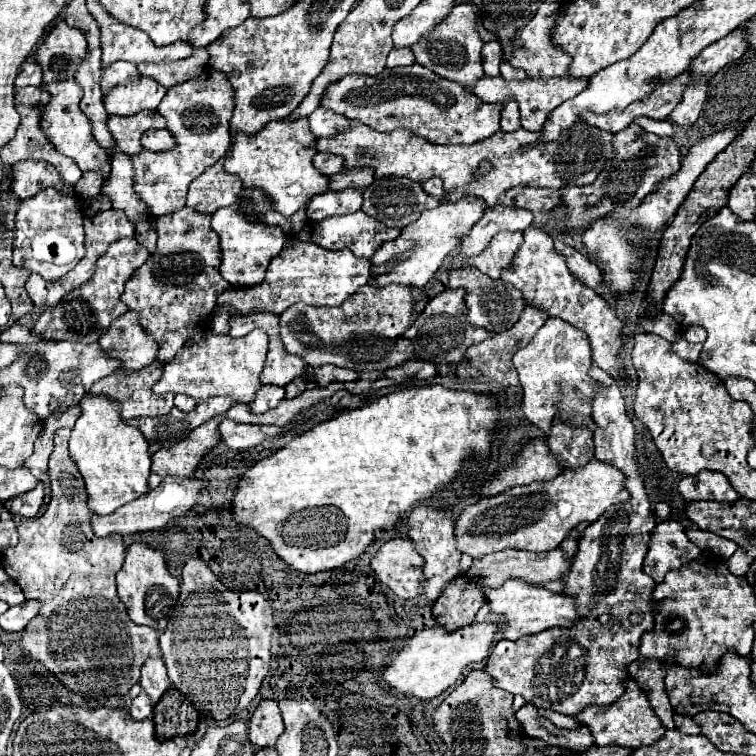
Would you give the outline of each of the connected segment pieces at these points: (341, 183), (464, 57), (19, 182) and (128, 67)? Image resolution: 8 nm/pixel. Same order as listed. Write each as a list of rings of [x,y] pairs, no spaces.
[[[357,168],[357,170],[341,170],[339,174],[331,176],[331,190],[345,190],[345,188],[367,188],[373,182],[375,174],[371,168]]]
[[[457,4],[449,16],[425,38],[421,38],[415,46],[411,46],[415,60],[421,66],[427,66],[429,70],[435,70],[435,74],[455,80],[461,86],[473,86],[479,82],[479,78],[485,78],[483,66],[481,66],[481,46],[483,40],[479,38],[477,32],[477,14],[473,12],[471,4]]]
[[[17,162],[11,170],[11,186],[21,200],[35,196],[39,190],[45,190],[47,186],[63,190],[63,194],[75,194],[75,186],[65,186],[65,182],[59,178],[59,172],[49,162]]]
[[[117,62],[117,64],[111,64],[107,70],[103,70],[101,90],[103,90],[103,94],[107,94],[117,84],[123,84],[127,80],[137,80],[137,78],[141,78],[141,74],[139,74],[139,70],[133,64]]]

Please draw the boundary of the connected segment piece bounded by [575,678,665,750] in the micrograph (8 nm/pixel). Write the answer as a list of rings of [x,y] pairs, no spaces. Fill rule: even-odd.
[[[628,678],[624,682],[624,686],[625,694],[617,702],[613,702],[609,706],[587,706],[575,716],[583,726],[587,726],[591,730],[597,746],[617,744],[617,746],[627,746],[627,748],[635,750],[639,746],[655,744],[665,734],[661,720],[655,716],[655,712],[649,706],[647,694],[633,682],[633,678]]]

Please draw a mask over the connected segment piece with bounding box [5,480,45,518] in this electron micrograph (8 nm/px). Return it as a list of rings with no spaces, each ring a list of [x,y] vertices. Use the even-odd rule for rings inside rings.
[[[39,480],[37,486],[35,486],[35,490],[29,490],[27,494],[19,494],[19,496],[7,500],[7,502],[5,502],[5,508],[7,508],[13,516],[33,518],[33,516],[37,516],[41,504],[43,504],[43,496],[45,496],[45,492],[43,492],[43,482]]]

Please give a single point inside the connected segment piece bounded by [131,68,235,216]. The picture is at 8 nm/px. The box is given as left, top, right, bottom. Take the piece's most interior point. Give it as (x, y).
(198, 112)

